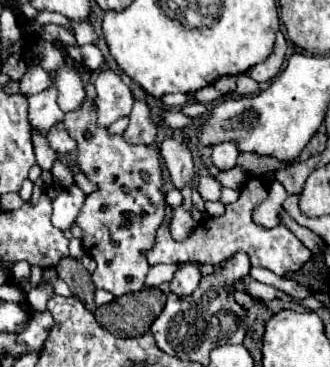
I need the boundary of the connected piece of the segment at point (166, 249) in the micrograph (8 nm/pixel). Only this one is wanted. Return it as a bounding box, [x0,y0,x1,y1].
[144,180,312,276]

